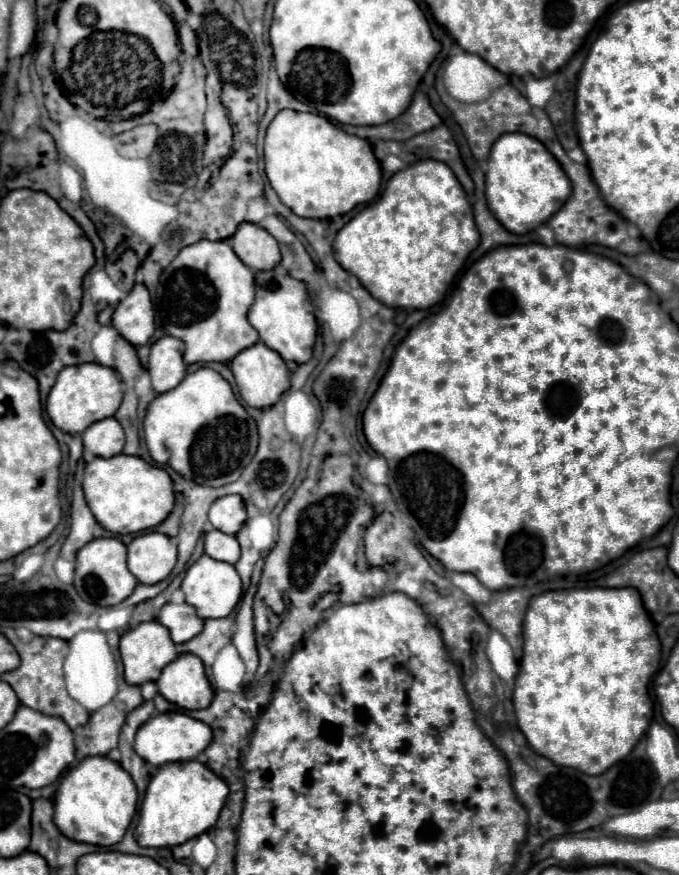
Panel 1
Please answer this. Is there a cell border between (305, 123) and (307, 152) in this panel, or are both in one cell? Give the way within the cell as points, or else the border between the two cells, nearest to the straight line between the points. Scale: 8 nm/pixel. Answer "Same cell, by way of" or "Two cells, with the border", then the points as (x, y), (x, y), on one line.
Same cell, by way of (305, 138)

